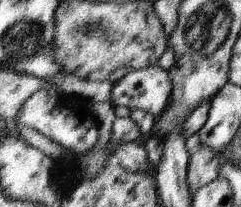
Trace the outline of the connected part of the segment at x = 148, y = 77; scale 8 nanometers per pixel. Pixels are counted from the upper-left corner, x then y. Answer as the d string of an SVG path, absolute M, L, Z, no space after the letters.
M158 64L130 72L113 86L111 103L158 118L169 107L171 75Z

